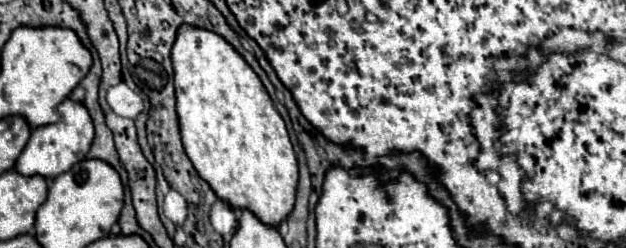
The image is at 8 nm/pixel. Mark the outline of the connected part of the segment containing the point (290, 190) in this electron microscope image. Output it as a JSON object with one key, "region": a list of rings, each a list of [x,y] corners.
{"region":[[[186,24],[178,30],[172,66],[182,144],[196,172],[228,206],[254,212],[262,224],[284,222],[294,210],[298,160],[260,78],[222,36]]]}

